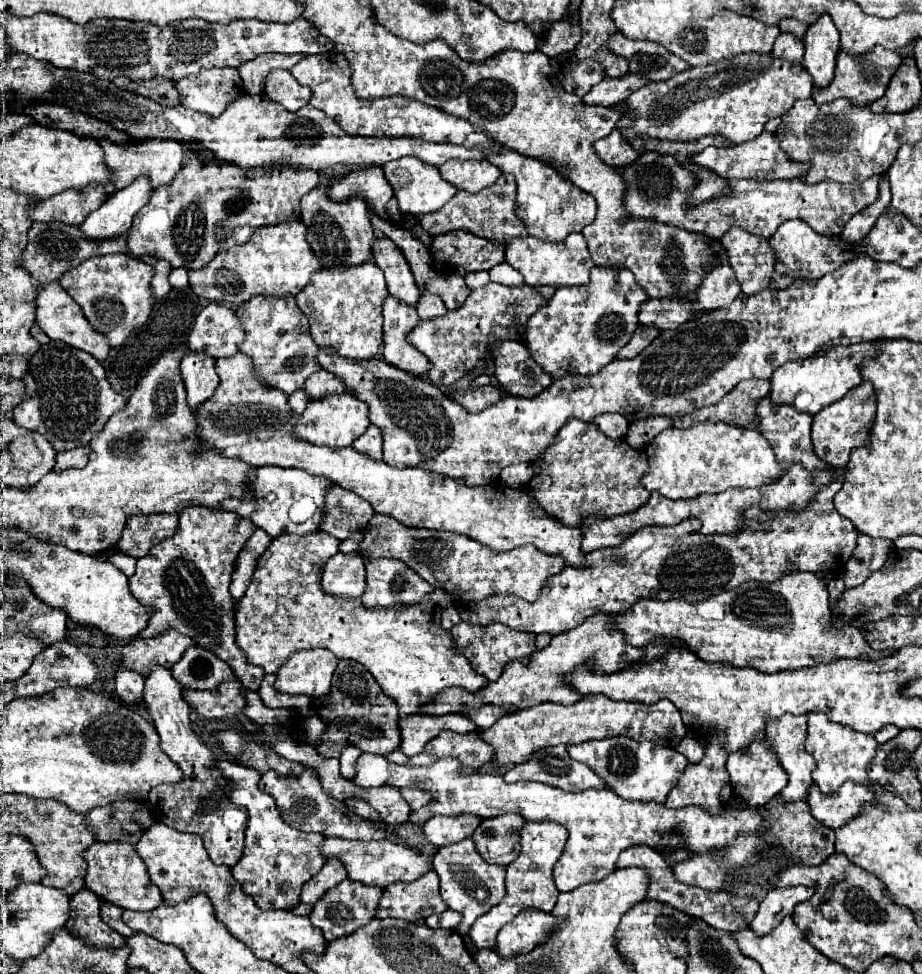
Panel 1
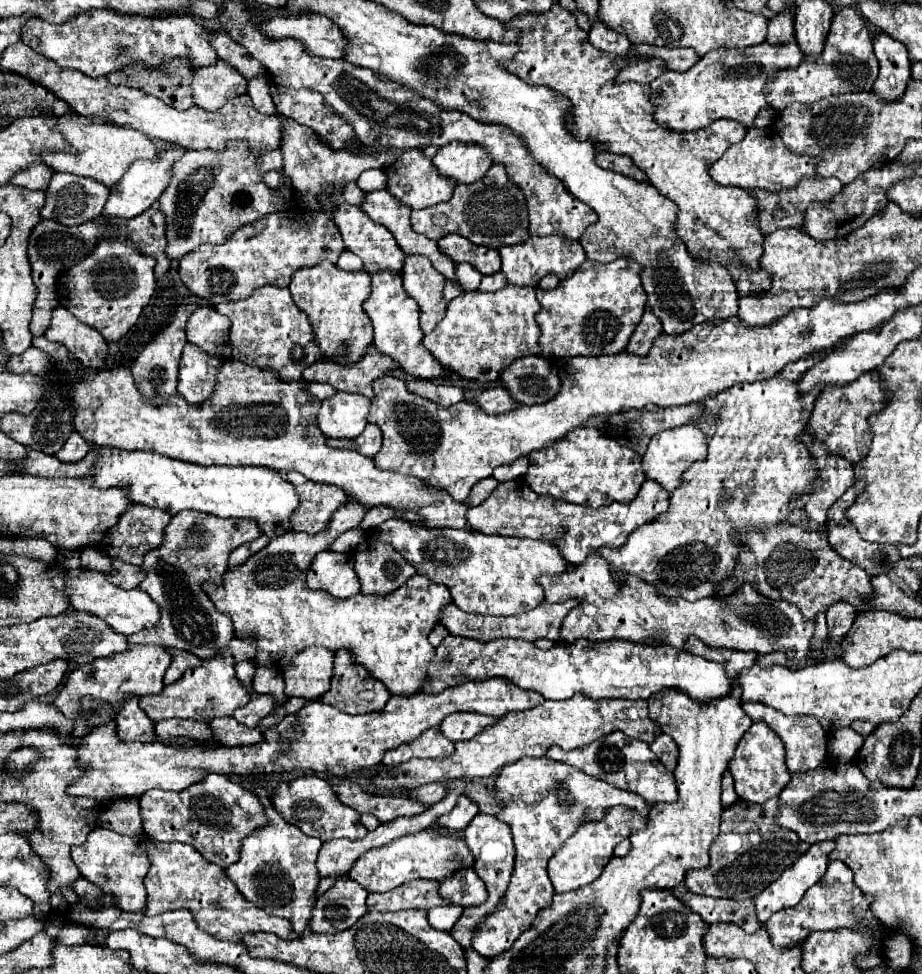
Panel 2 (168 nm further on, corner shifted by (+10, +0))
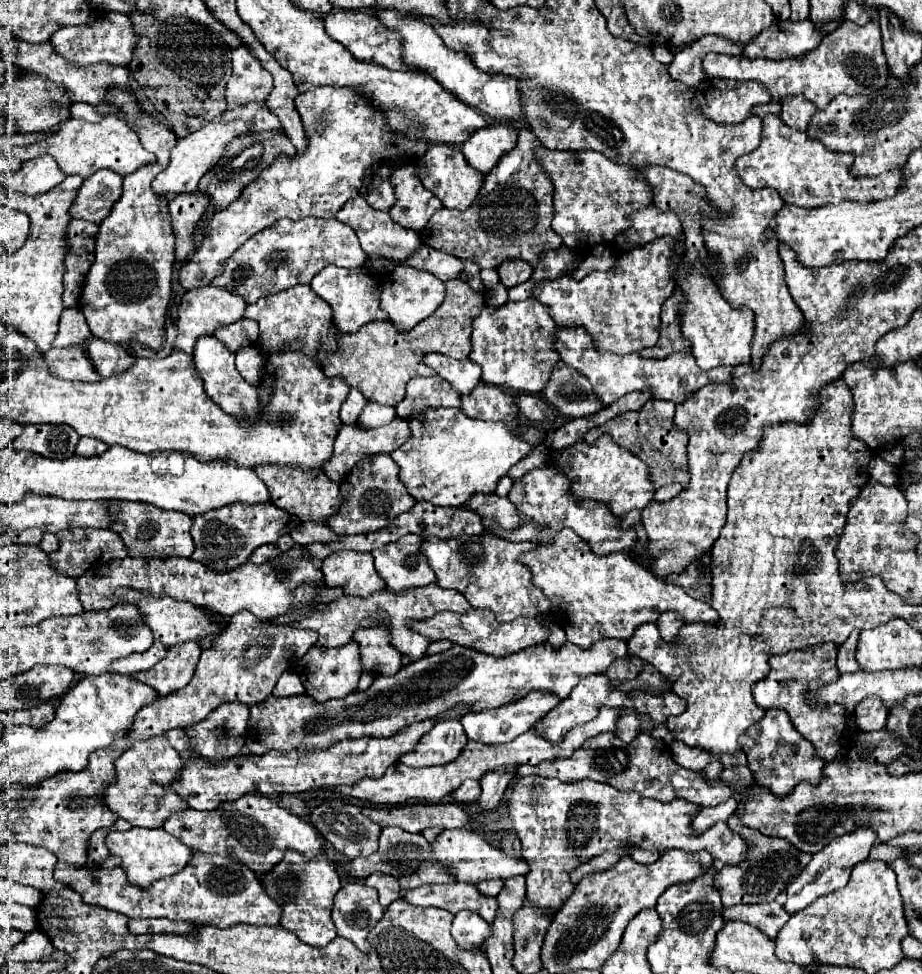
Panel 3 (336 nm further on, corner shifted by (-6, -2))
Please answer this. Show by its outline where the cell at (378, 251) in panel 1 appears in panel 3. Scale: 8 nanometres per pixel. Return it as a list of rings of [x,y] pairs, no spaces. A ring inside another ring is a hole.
[[[354,197],[352,201],[348,201],[348,205],[344,205],[344,209],[340,209],[340,213],[336,213],[336,219],[342,221],[342,223],[346,223],[346,225],[350,225],[356,231],[356,235],[360,239],[360,245],[362,245],[362,249],[368,255],[372,255],[372,251],[374,251],[380,257],[392,259],[396,263],[402,263],[408,255],[412,255],[422,245],[418,233],[400,227],[398,223],[394,223],[390,219],[388,213],[372,209],[362,197]]]

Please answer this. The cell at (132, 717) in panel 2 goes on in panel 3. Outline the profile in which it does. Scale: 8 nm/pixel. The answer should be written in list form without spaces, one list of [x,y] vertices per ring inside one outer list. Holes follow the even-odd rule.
[[[150,737],[148,741],[136,741],[134,747],[130,747],[122,757],[116,759],[116,777],[118,781],[106,789],[106,805],[110,811],[118,813],[122,819],[126,819],[132,827],[162,827],[164,821],[172,815],[178,813],[180,809],[188,809],[188,803],[178,797],[178,793],[172,793],[168,785],[172,785],[174,777],[180,777],[184,761],[176,749],[170,747],[166,737]]]

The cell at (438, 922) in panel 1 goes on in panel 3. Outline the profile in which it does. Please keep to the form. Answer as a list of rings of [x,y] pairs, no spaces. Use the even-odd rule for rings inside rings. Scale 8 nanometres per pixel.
[[[460,911],[452,923],[452,937],[464,949],[484,949],[484,937],[492,933],[490,925],[472,911]]]

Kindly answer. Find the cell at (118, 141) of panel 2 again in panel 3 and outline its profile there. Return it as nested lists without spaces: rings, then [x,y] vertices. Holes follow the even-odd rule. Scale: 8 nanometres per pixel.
[[[106,115],[98,123],[88,123],[88,121],[70,117],[60,125],[56,125],[50,131],[50,135],[44,137],[42,141],[32,143],[28,147],[12,147],[8,149],[8,155],[16,157],[18,161],[50,155],[66,175],[80,175],[84,179],[100,169],[112,169],[124,177],[136,171],[140,165],[148,165],[154,161],[154,155],[140,145],[138,135],[126,125],[126,121],[120,121],[116,115]]]

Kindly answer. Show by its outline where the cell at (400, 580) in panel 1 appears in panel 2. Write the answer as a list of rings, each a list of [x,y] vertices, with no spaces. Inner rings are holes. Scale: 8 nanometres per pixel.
[[[366,541],[356,547],[356,575],[360,579],[360,593],[364,595],[388,595],[402,587],[416,569],[400,557],[392,545],[380,541]]]

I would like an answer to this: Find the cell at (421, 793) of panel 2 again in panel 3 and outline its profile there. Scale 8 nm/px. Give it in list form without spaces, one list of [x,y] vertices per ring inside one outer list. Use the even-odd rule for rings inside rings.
[[[464,781],[454,793],[452,793],[454,801],[458,803],[472,803],[480,797],[480,783],[478,781]]]

